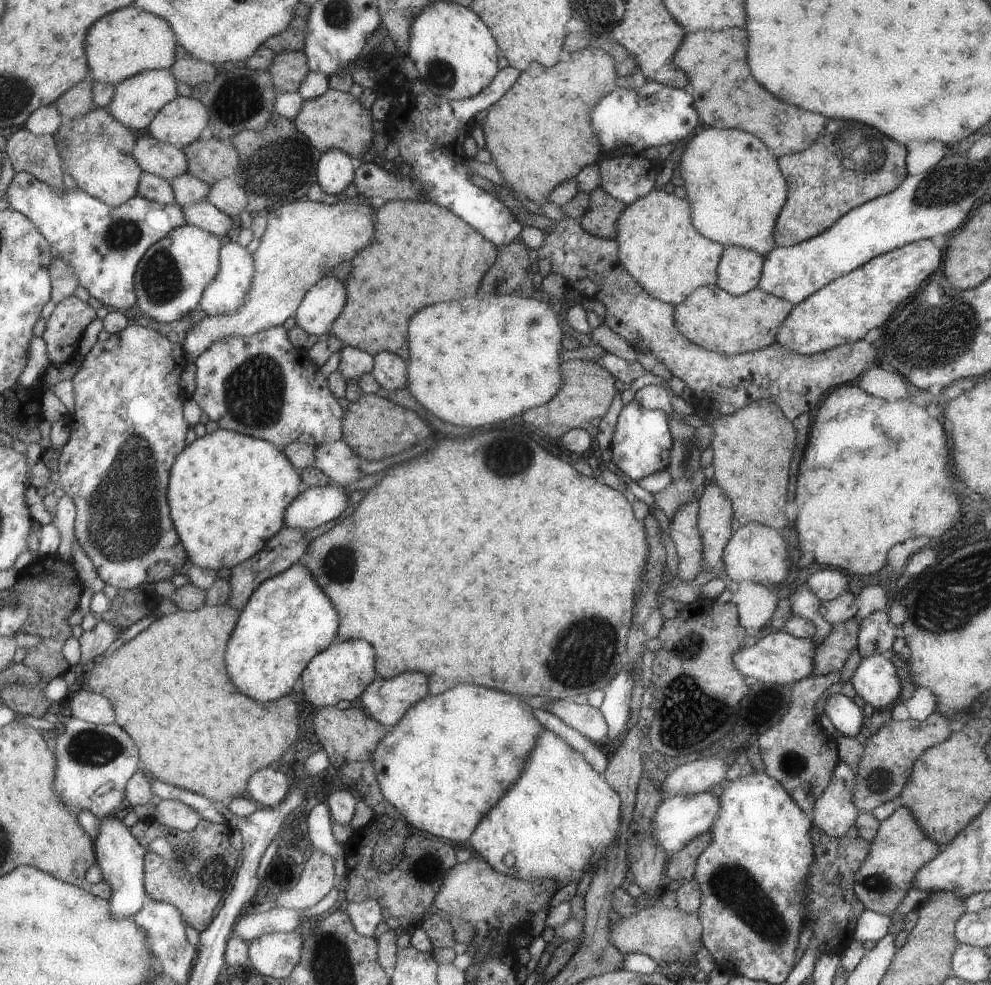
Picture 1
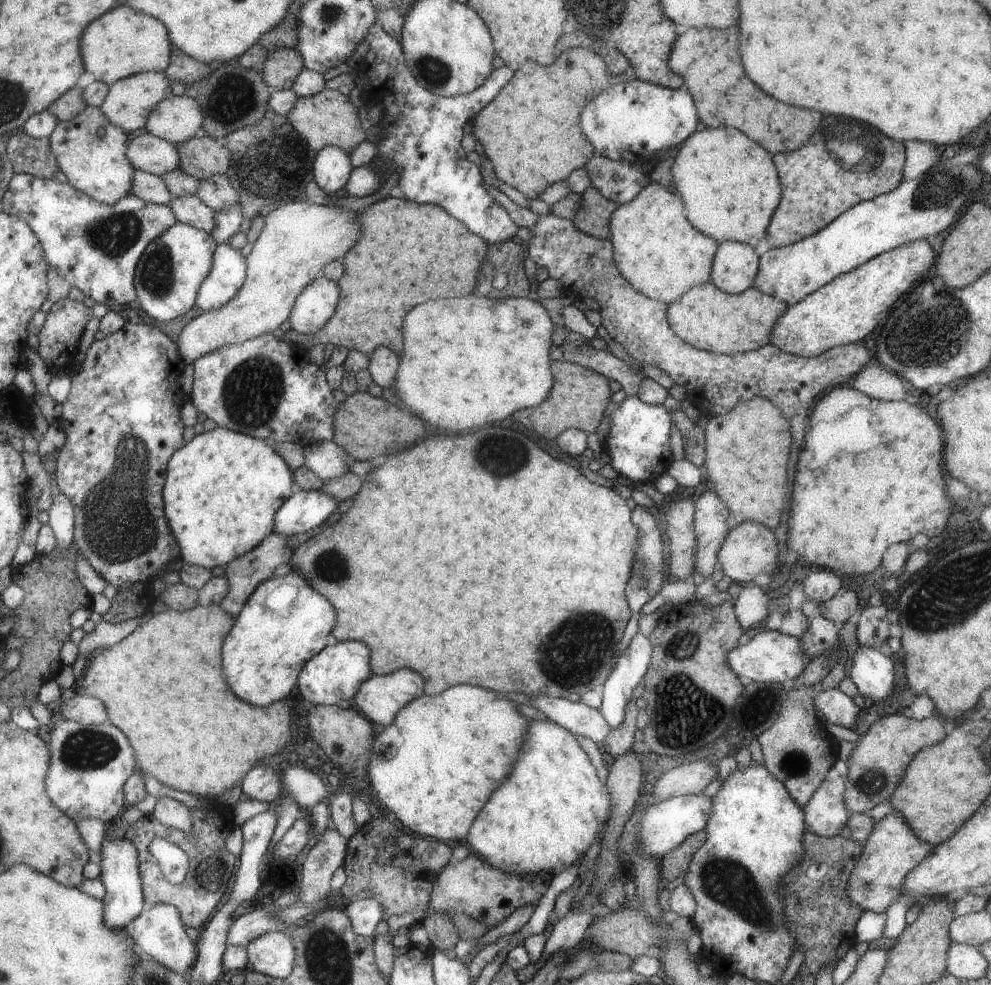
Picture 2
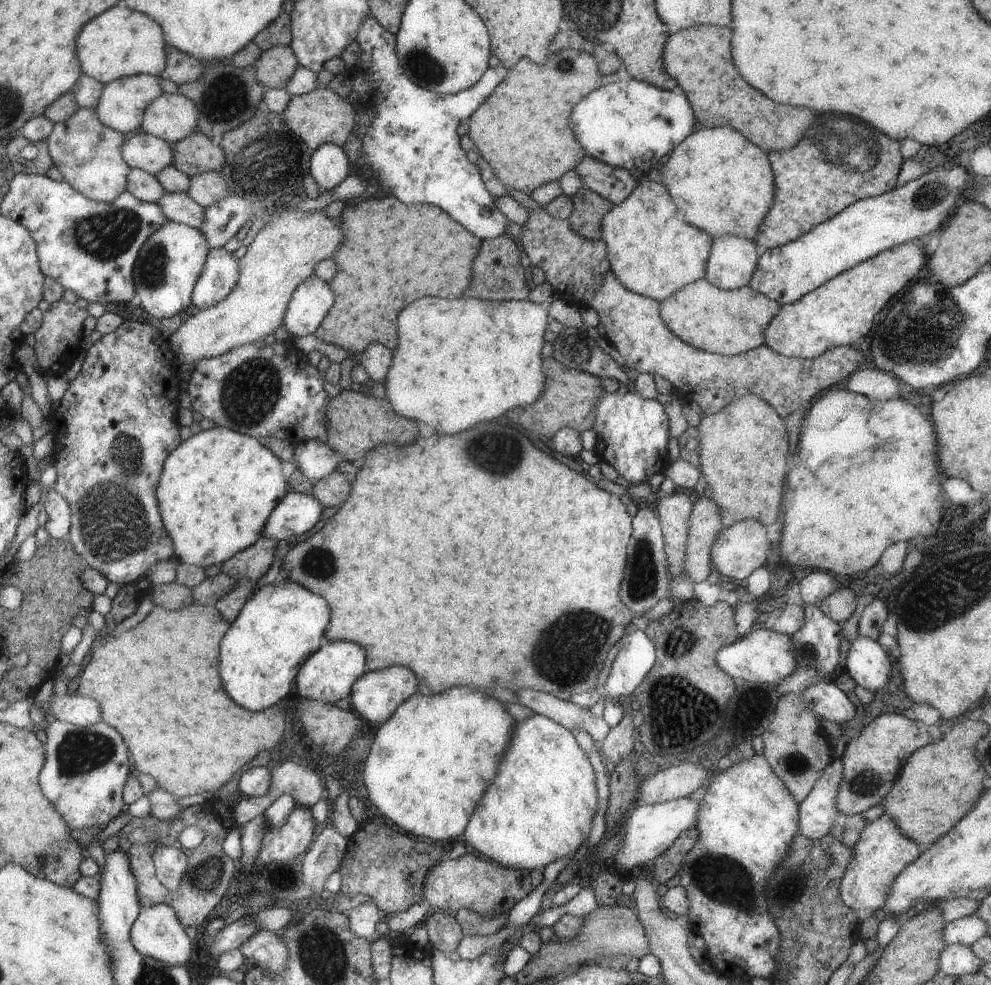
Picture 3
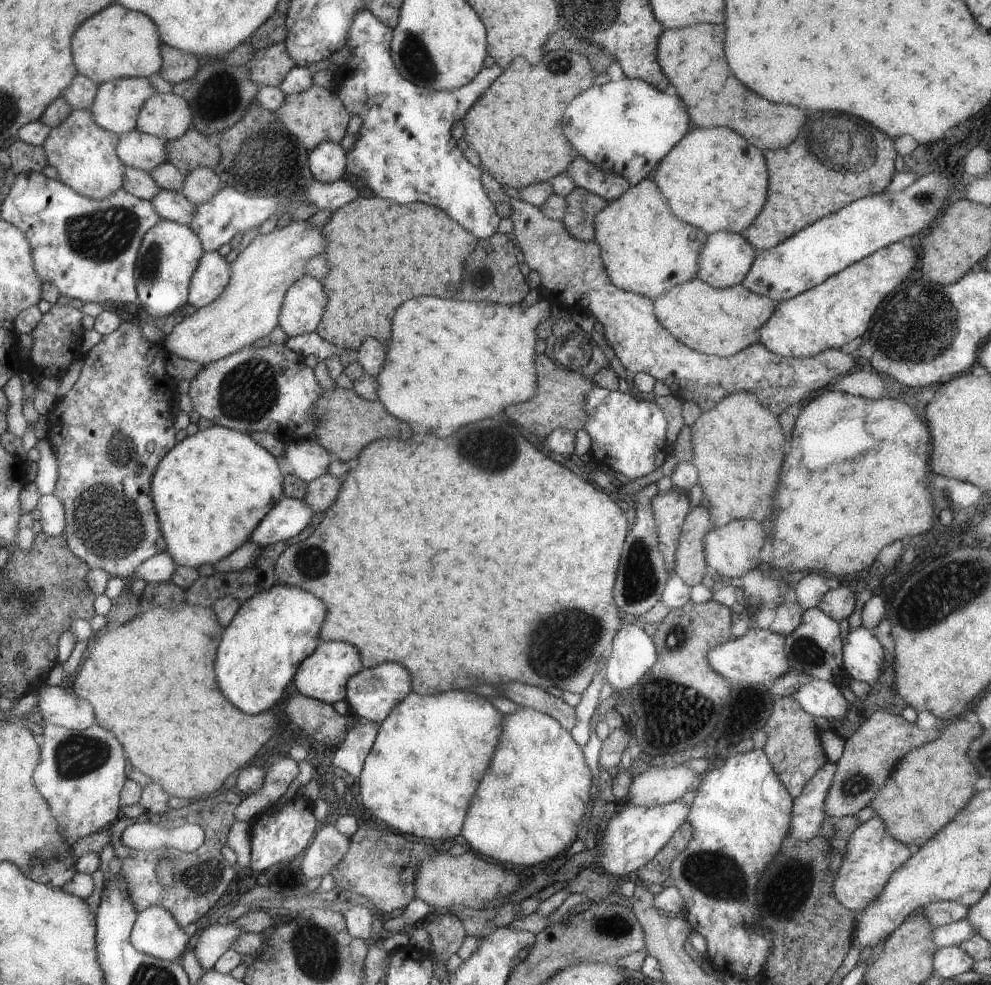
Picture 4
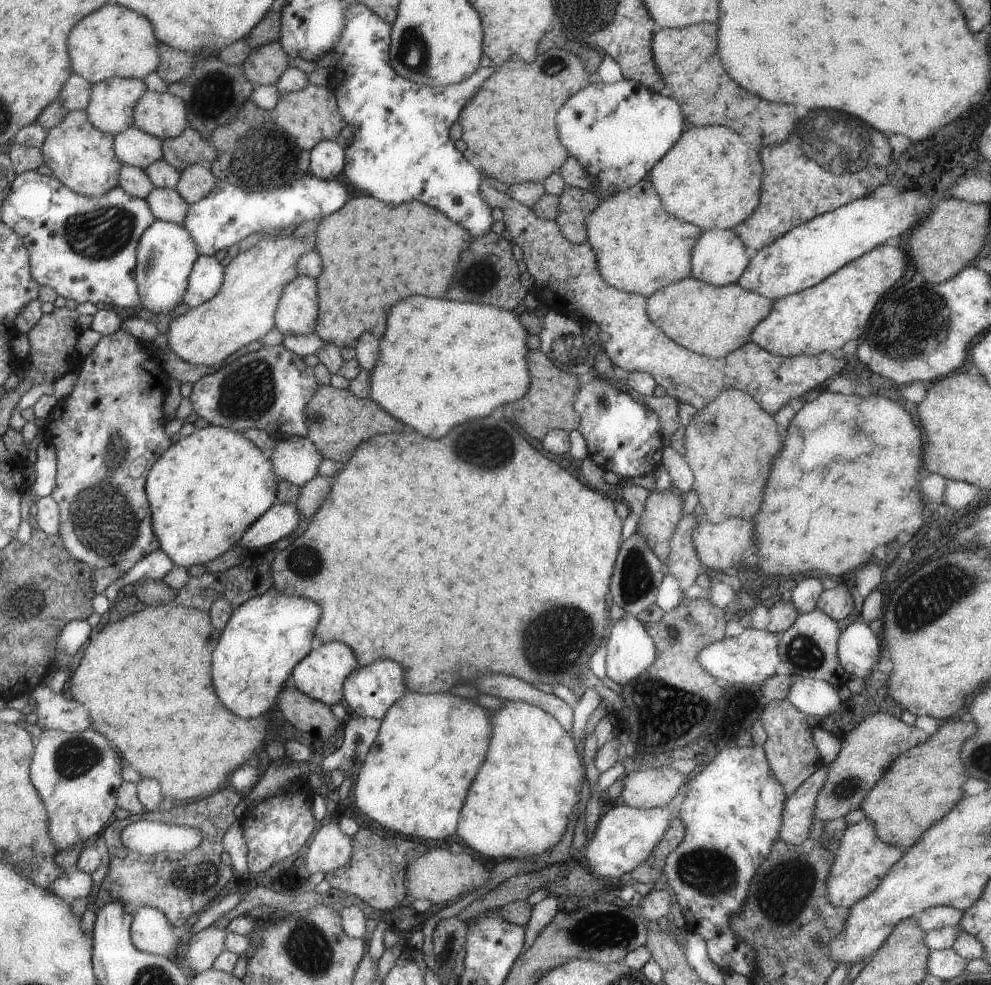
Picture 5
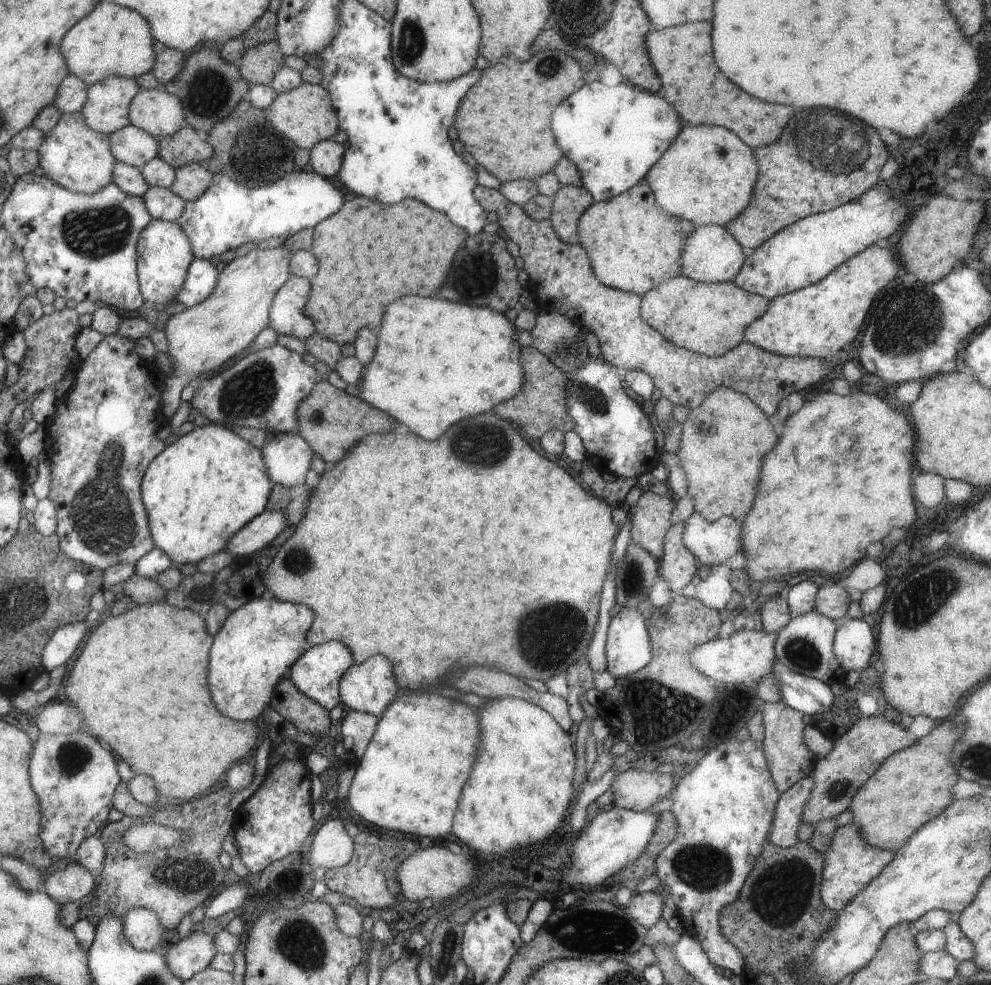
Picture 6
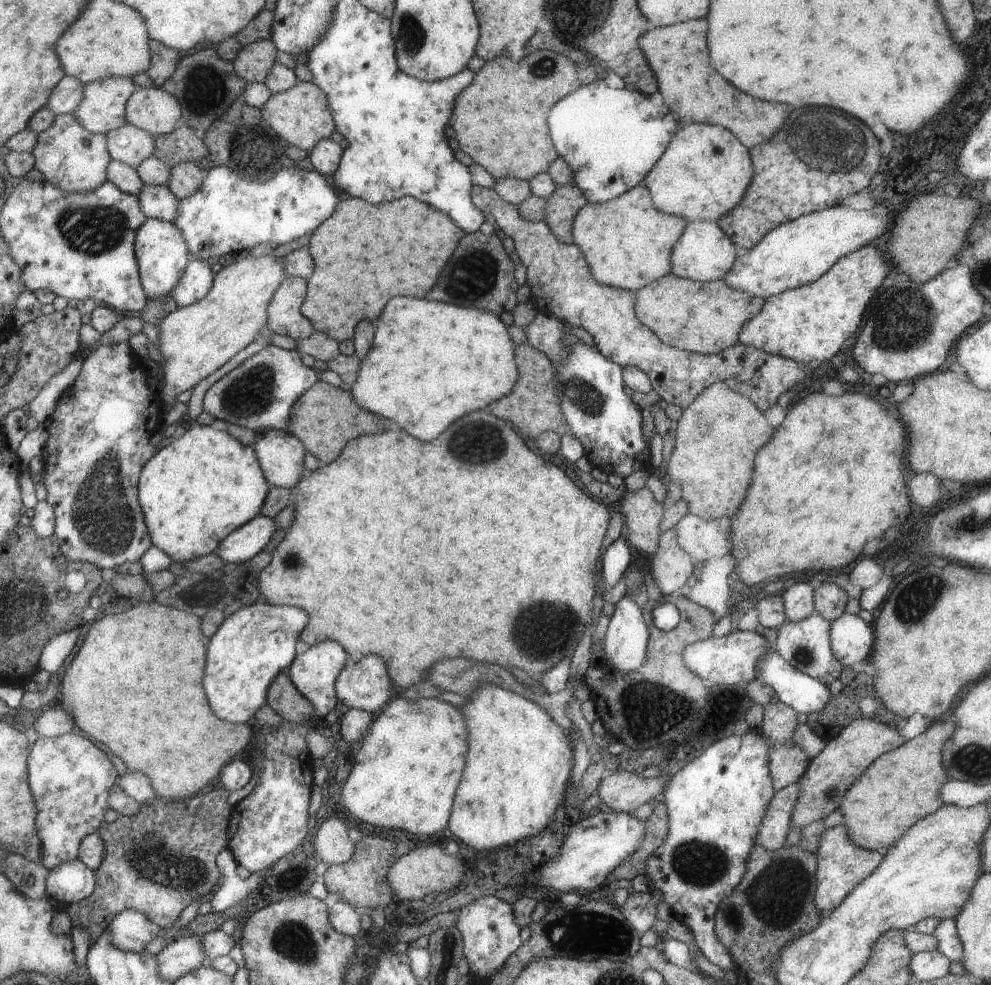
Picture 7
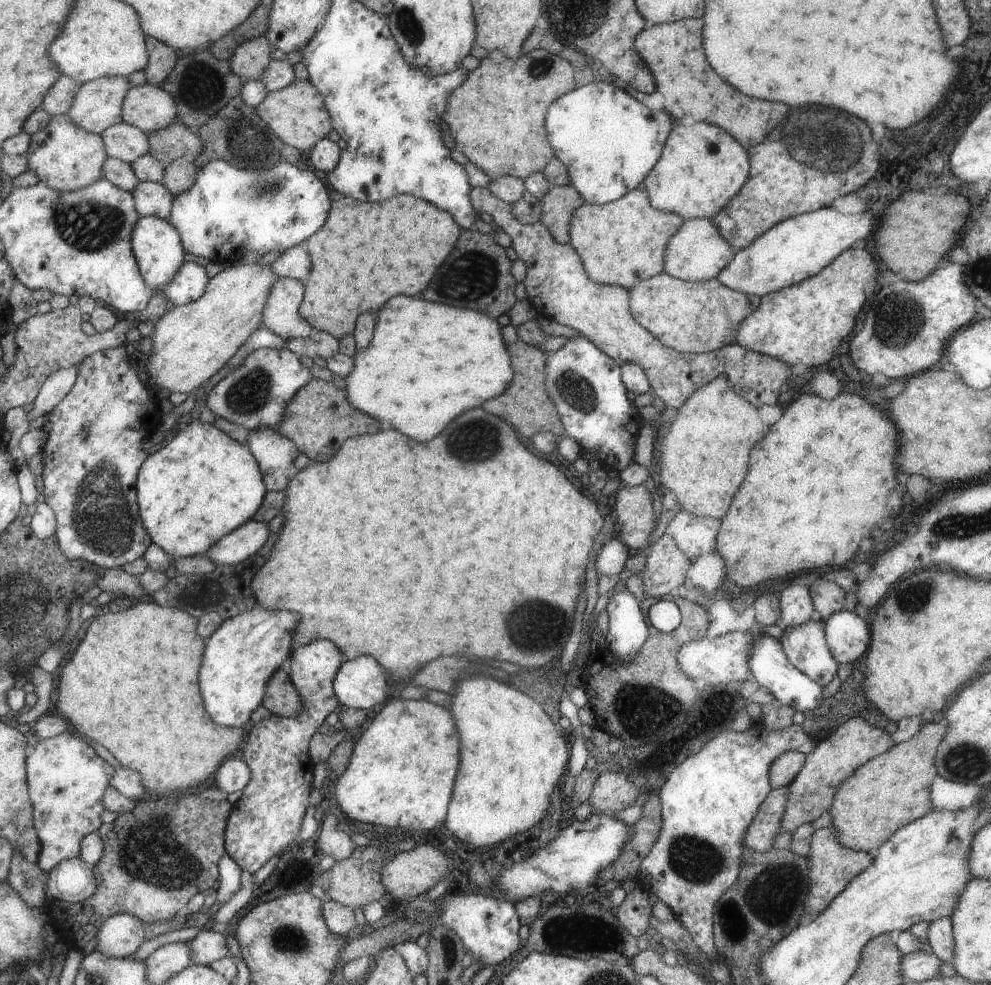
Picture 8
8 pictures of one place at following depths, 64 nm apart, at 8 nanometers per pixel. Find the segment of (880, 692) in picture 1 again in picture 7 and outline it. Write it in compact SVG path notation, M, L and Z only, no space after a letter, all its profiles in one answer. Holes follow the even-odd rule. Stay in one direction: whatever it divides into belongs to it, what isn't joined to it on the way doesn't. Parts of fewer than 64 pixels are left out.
M848 613L840 615L832 624L833 652L842 666L866 667L866 658L872 654L870 650L875 642L872 628L862 618Z

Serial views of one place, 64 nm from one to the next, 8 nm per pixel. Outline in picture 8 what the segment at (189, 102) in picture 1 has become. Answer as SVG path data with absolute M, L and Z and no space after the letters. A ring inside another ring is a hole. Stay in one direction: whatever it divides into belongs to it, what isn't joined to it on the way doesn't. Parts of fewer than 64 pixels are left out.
M148 84L130 87L124 100L124 122L137 126L147 134L169 127L170 123L178 122L178 108L176 98L163 89Z

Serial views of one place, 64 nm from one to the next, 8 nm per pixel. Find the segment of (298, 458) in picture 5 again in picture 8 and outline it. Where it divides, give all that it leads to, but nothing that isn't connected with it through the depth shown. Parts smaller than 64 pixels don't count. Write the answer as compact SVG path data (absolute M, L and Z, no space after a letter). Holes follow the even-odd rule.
M260 427L250 432L247 444L261 465L266 488L284 491L291 481L286 472L299 454L297 446L276 428Z

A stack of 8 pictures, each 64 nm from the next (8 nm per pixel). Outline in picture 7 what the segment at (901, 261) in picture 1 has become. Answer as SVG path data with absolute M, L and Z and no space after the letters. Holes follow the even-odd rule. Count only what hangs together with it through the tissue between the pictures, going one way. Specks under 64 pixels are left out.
M866 245L864 248L859 248L837 260L837 263L820 279L765 299L762 310L741 328L739 342L799 363L830 360L842 348L842 344L848 338L852 338L860 328L862 314L866 308L869 308L868 304L872 302L874 292L880 290L880 284L884 282L888 272L890 266L886 264L884 254L876 246Z

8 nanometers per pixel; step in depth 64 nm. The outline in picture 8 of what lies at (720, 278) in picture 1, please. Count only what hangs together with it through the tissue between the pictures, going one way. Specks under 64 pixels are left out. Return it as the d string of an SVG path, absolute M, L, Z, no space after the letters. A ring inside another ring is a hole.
M688 219L669 240L665 250L665 270L670 276L687 281L716 279L736 254L735 248L721 235L710 219Z

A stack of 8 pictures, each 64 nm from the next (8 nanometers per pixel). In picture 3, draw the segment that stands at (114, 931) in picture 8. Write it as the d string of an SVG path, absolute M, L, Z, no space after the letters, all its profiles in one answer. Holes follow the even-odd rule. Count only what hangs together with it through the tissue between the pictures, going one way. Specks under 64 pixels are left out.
M159 903L152 907L142 907L139 912L132 926L132 944L138 953L173 966L187 967L190 962L194 962L198 955L197 944L186 935L185 927L172 906Z

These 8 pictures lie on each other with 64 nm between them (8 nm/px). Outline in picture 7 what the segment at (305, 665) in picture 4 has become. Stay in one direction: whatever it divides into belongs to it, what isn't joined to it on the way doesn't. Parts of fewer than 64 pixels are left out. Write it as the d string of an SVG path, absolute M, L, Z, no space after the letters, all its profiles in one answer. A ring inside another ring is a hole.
M322 641L307 646L290 665L289 676L297 689L314 705L317 722L324 721L324 716L334 710L338 704L336 682L338 675L349 663L349 653L338 641Z

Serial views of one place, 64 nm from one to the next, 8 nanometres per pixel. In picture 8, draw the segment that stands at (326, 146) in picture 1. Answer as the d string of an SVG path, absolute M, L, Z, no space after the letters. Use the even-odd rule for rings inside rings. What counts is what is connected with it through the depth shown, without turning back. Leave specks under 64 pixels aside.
M295 78L286 88L269 92L256 108L285 144L300 149L304 154L307 154L322 138L326 138L333 129L332 117L325 107L325 97L310 80Z

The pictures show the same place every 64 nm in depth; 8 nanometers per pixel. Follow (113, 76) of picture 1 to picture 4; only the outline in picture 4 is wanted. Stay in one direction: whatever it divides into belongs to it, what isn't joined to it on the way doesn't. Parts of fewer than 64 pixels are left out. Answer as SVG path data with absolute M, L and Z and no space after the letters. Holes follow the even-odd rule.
M112 4L90 18L78 30L78 36L74 36L75 62L79 74L88 76L100 86L118 78L148 78L162 68L162 44L160 30L145 13Z

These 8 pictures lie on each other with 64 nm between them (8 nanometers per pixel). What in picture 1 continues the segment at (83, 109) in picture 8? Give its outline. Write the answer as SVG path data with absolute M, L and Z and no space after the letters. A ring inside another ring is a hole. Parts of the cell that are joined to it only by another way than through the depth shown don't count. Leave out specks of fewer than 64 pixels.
M170 69L145 71L129 79L122 80L117 85L117 96L110 102L108 109L116 120L120 120L128 129L144 130L156 119L158 112L166 107L166 104L178 98L178 82Z

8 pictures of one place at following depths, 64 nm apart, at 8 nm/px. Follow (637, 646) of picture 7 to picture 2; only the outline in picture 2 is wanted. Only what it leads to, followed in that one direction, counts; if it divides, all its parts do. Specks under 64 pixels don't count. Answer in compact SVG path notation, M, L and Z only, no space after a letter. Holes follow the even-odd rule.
M637 633L628 648L614 664L613 673L603 683L603 702L599 712L611 728L618 728L624 720L626 706L634 688L647 674L652 662L653 646L649 638Z

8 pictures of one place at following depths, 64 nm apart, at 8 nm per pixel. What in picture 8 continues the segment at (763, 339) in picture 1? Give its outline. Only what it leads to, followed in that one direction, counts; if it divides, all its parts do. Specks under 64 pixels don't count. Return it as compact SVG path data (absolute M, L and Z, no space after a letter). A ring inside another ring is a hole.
M666 272L629 289L632 313L662 344L681 353L709 353L735 342L743 320L761 304L761 297L723 285L721 281L687 281Z

